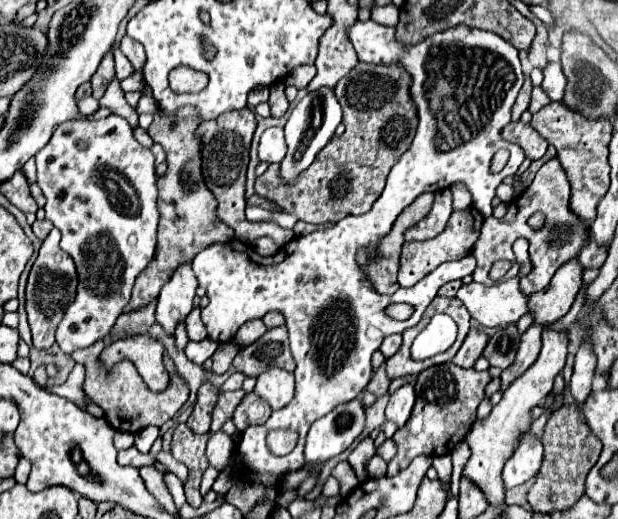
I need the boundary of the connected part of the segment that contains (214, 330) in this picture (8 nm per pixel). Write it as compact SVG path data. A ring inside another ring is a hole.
M358 20L348 30L348 38L360 62L396 64L412 78L410 96L418 112L418 130L410 148L392 166L382 196L366 214L348 216L326 230L300 236L294 240L292 252L282 248L276 256L260 258L252 246L232 240L214 244L192 260L198 282L206 288L210 300L200 312L210 340L230 342L244 322L262 318L270 310L278 310L286 318L290 348L296 360L294 400L272 412L264 426L248 426L236 446L250 472L270 472L278 478L284 472L304 468L304 442L312 422L326 416L338 404L354 400L366 388L372 376L372 354L380 348L382 340L416 326L440 286L462 280L476 268L476 258L470 254L464 260L442 264L412 288L400 288L394 296L382 296L356 264L356 252L360 248L376 250L378 240L390 232L394 220L406 206L420 194L448 188L454 182L464 182L472 194L474 208L484 216L492 216L490 202L498 184L506 176L512 176L524 162L522 148L500 136L502 128L510 124L510 110L524 82L518 50L510 42L498 34L462 24L414 46L404 46L394 38L394 28L374 20ZM500 148L510 150L510 160L500 174L492 174L490 160ZM394 302L412 304L414 314L404 322L390 318L386 308ZM276 428L290 428L300 436L296 448L282 458L274 456L266 446L268 430Z

